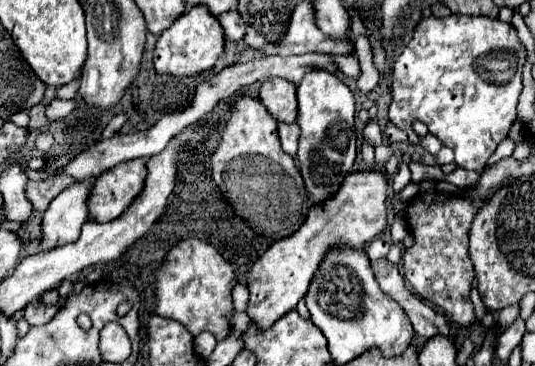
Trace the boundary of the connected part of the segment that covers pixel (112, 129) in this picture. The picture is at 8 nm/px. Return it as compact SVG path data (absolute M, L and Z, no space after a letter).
M118 113L118 115L114 115L114 117L110 119L110 123L104 127L104 131L102 131L102 137L104 137L104 139L108 139L108 137L112 137L114 133L120 133L120 129L122 129L124 121L126 121L126 115L124 115L124 113Z

